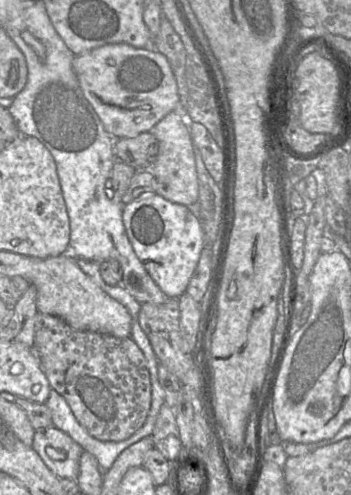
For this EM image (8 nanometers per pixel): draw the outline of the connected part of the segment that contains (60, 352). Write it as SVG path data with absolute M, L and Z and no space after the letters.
M37 312L34 347L53 390L62 395L78 422L95 439L120 442L145 423L151 405L144 354L131 337L76 331L57 316Z

